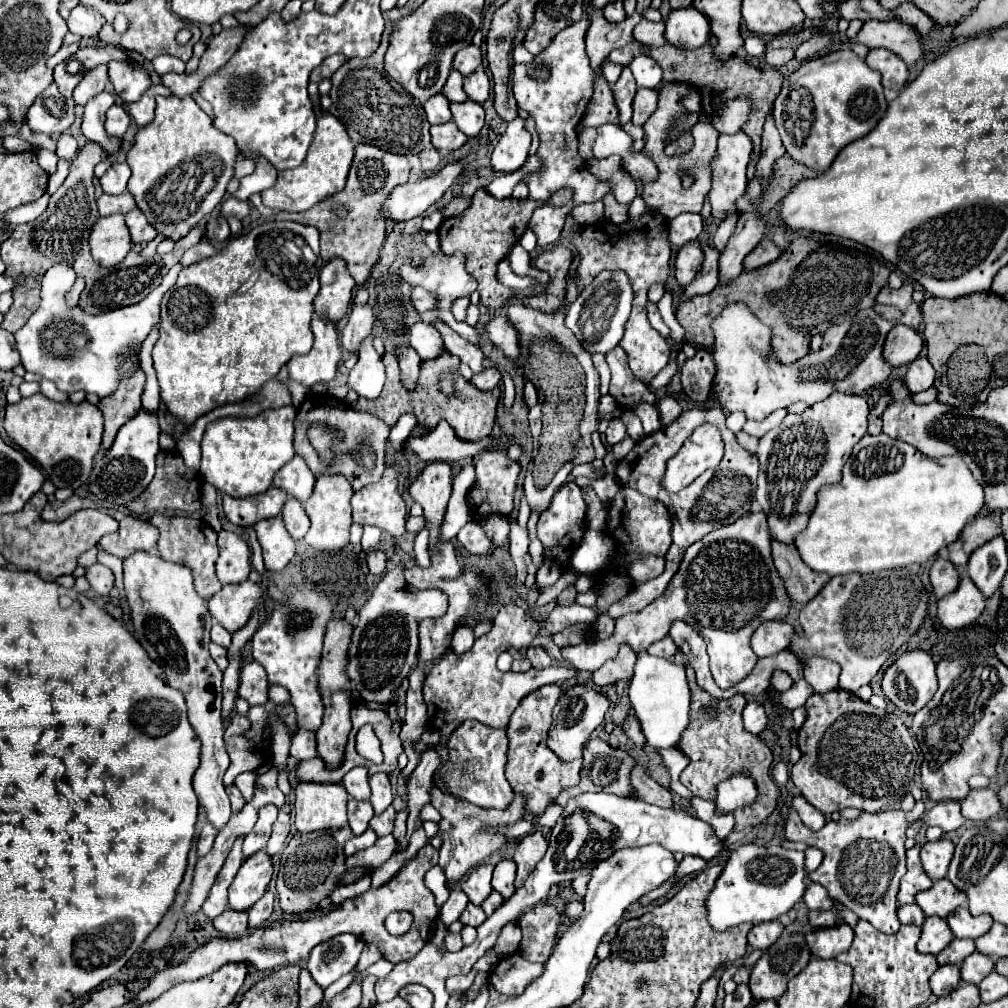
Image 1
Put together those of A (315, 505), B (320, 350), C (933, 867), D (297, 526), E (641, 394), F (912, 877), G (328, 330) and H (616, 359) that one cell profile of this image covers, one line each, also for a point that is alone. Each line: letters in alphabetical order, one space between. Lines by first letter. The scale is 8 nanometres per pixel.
A
B G
C
D
E H
F

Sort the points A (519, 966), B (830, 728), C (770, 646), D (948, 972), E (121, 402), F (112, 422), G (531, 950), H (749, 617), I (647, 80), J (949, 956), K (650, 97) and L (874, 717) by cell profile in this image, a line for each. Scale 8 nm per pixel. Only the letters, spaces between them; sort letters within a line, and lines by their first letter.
A
B L
C
D
E F
G
H
I
J
K

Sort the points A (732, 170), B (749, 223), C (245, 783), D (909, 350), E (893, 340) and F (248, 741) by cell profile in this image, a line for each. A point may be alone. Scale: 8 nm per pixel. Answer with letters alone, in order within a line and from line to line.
A
B
C
D E
F

